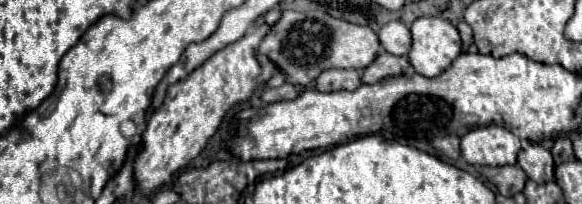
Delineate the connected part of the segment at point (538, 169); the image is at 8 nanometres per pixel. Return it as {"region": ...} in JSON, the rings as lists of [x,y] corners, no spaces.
{"region":[[[527,142],[517,156],[517,164],[537,184],[545,184],[545,182],[555,180],[555,165],[553,158],[551,158],[551,152],[545,150],[541,144]]]}

